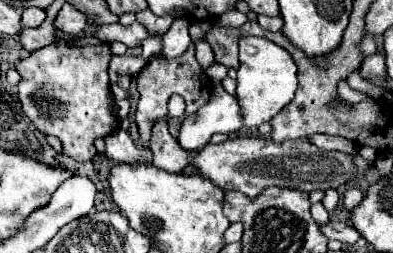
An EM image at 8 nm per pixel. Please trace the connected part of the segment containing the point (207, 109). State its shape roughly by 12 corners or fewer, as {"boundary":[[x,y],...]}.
{"boundary":[[221,82],[187,116],[179,144],[189,154],[217,132],[241,128],[239,104]]}

